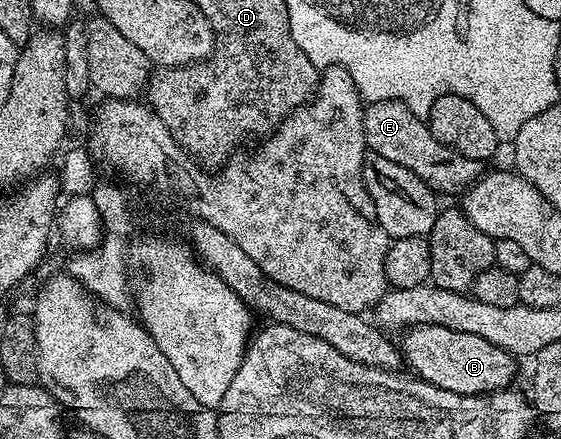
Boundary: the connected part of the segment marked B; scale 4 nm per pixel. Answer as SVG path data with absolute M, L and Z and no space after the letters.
M420 324L416 328L409 328L403 333L404 344L402 343L402 360L405 365L409 364L411 371L415 373L419 379L424 380L427 384L438 386L442 390L450 390L454 394L462 394L463 396L482 396L490 392L498 392L509 387L508 384L516 376L517 357L510 355L506 350L499 348L494 342L488 342L486 338L478 338L478 334L462 334L462 330L450 330L446 326L434 326L433 324Z

